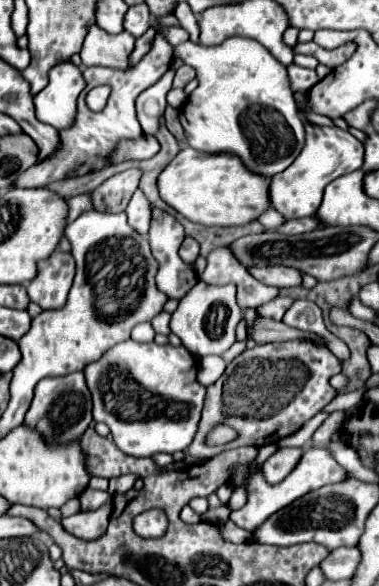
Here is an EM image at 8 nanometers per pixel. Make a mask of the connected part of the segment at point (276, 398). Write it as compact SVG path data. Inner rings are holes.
M293 339L293 341L285 341L285 343L267 343L267 345L255 345L253 349L243 351L239 357L235 357L225 373L219 377L217 383L207 387L207 395L205 395L205 407L203 407L203 415L199 421L199 429L197 435L193 437L193 443L185 449L185 465L195 463L197 459L211 459L215 455L219 455L221 451L227 449L237 449L237 447L245 447L245 445L269 445L269 443L277 443L279 439L293 435L293 431L299 431L303 427L305 421L309 421L315 413L319 413L331 399L335 399L335 389L329 385L329 379L333 375L337 375L341 371L341 361L325 347L325 345L317 345L313 341L307 339ZM217 423L227 423L233 429L237 429L239 437L231 443L225 445L217 445L217 447L209 447L205 445L205 437L211 431L213 425Z

